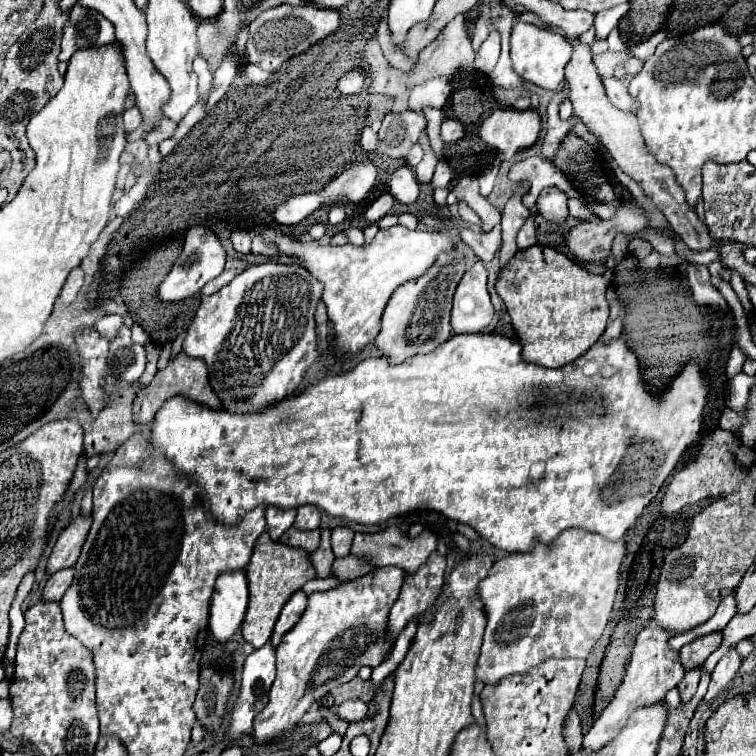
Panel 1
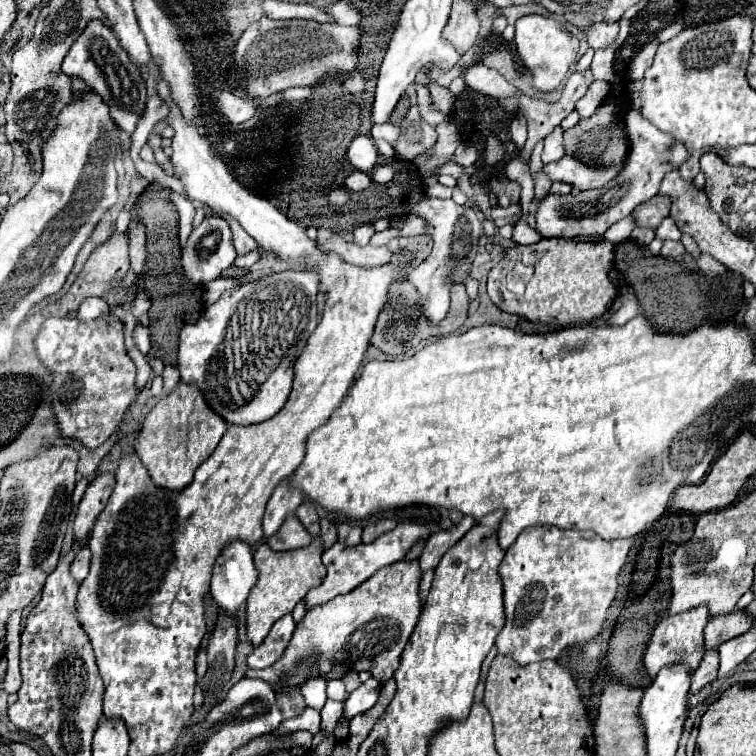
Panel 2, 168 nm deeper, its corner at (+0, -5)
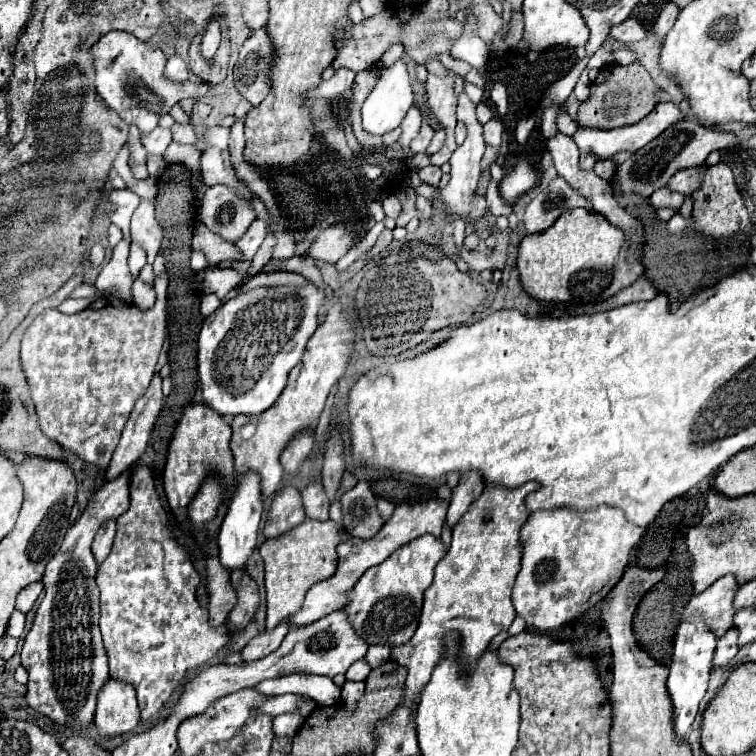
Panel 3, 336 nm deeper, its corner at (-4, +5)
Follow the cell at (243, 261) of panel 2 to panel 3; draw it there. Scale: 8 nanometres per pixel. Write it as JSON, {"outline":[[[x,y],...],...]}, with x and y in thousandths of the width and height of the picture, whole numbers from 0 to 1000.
{"outline":[[[267,295],[257,306],[254,329],[257,332],[267,332],[272,337],[272,343],[275,343],[278,351],[286,351],[286,348],[291,348],[296,343],[315,343],[310,324],[294,319],[283,306],[278,306]]]}

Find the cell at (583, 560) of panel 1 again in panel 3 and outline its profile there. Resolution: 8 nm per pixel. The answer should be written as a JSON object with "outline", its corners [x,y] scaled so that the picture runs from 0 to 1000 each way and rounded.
{"outline":[[[791,668],[778,676],[709,676],[690,697],[690,753],[677,779],[677,798],[696,827],[709,835],[738,832],[794,798],[820,769],[833,726],[849,713],[852,697],[828,689],[820,671]]]}

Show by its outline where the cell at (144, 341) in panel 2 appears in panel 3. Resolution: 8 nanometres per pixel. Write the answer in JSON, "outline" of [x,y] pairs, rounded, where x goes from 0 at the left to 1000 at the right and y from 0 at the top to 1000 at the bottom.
{"outline":[[[180,369],[175,377],[175,390],[177,390],[177,403],[183,409],[198,409],[206,398],[206,385],[198,374],[190,374],[188,369]]]}

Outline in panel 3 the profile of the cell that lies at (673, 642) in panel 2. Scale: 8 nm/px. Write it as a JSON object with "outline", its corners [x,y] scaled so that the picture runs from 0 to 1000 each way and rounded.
{"outline":[[[958,761],[955,766],[950,766],[947,771],[942,771],[934,782],[929,782],[929,784],[923,784],[923,787],[918,787],[918,790],[913,792],[913,798],[910,798],[910,803],[907,803],[907,811],[902,813],[902,821],[905,821],[905,816],[913,816],[913,811],[926,808],[929,816],[931,816],[931,821],[934,821],[937,827],[942,827],[947,843],[955,843],[966,829],[971,829],[971,811],[974,811],[971,787],[974,787],[976,776],[979,776],[979,774],[976,774],[976,766],[974,766],[971,761]]]}

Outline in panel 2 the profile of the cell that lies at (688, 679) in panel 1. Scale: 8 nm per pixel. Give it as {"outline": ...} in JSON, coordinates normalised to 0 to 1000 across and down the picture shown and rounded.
{"outline":[[[934,861],[929,877],[915,890],[913,917],[923,917],[934,903],[944,901],[947,898],[947,888],[950,888],[950,861]]]}

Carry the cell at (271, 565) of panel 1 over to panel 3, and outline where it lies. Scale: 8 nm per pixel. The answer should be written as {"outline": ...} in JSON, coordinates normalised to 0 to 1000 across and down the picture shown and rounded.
{"outline":[[[405,687],[389,700],[362,713],[352,713],[347,718],[344,734],[352,750],[352,795],[354,795],[352,835],[362,832],[370,821],[384,816],[384,811],[392,811],[399,803],[402,787],[415,771],[429,769],[444,758],[444,747],[447,747],[444,724],[460,710],[463,705],[450,692]]]}

